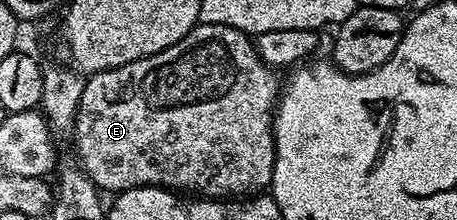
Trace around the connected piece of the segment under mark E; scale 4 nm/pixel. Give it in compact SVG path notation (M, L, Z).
M205 22L195 26L181 40L177 40L177 44L153 56L145 56L124 66L102 70L86 79L85 92L81 92L81 104L77 108L73 131L75 154L79 157L78 165L91 177L96 188L103 192L106 190L118 192L138 186L164 186L167 190L216 200L235 200L240 196L258 195L270 187L275 163L273 111L281 93L281 82L275 79L275 74L276 71L259 57L254 41L245 32L237 28L229 28L225 24Z

